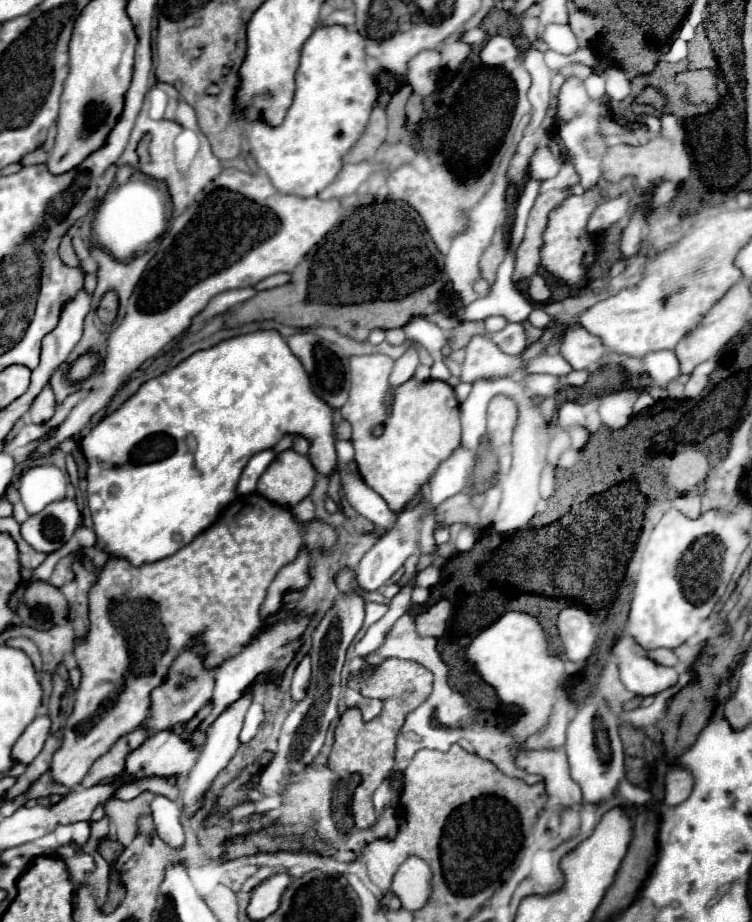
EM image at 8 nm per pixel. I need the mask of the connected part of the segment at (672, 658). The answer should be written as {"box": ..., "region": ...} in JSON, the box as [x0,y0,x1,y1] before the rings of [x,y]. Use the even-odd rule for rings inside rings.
{"box":[649,649,677,667],"region":[[[653,649],[649,653],[649,657],[661,665],[669,665],[669,667],[677,665],[677,655],[671,649]]]}

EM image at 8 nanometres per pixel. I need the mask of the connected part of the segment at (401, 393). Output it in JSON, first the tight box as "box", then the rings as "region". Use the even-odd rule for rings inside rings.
{"box":[341,353,461,513],"region":[[[371,353],[355,355],[349,363],[353,375],[351,393],[341,413],[353,427],[351,443],[355,447],[359,473],[363,481],[387,501],[393,513],[401,513],[433,477],[437,467],[461,445],[461,411],[455,389],[445,381],[427,379],[427,383],[419,383],[411,377],[403,387],[395,387],[395,403],[391,403],[391,415],[387,415],[385,395],[391,391],[389,375],[395,361],[383,353]],[[377,427],[383,427],[381,435],[373,433]]]}

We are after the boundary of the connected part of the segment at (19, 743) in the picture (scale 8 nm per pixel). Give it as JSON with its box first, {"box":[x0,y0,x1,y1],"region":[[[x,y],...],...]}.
{"box":[11,715,51,765],"region":[[[47,715],[35,717],[29,723],[29,727],[23,731],[23,735],[15,741],[15,745],[11,749],[11,761],[29,765],[43,749],[43,743],[49,735],[49,725],[51,725],[51,721]]]}

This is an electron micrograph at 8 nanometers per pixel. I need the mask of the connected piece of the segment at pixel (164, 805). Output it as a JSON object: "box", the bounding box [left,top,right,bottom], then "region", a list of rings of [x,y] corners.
{"box":[151,795,183,847],"region":[[[159,795],[151,803],[151,815],[155,819],[155,829],[159,837],[173,847],[181,847],[183,845],[183,827],[179,823],[181,805]]]}

